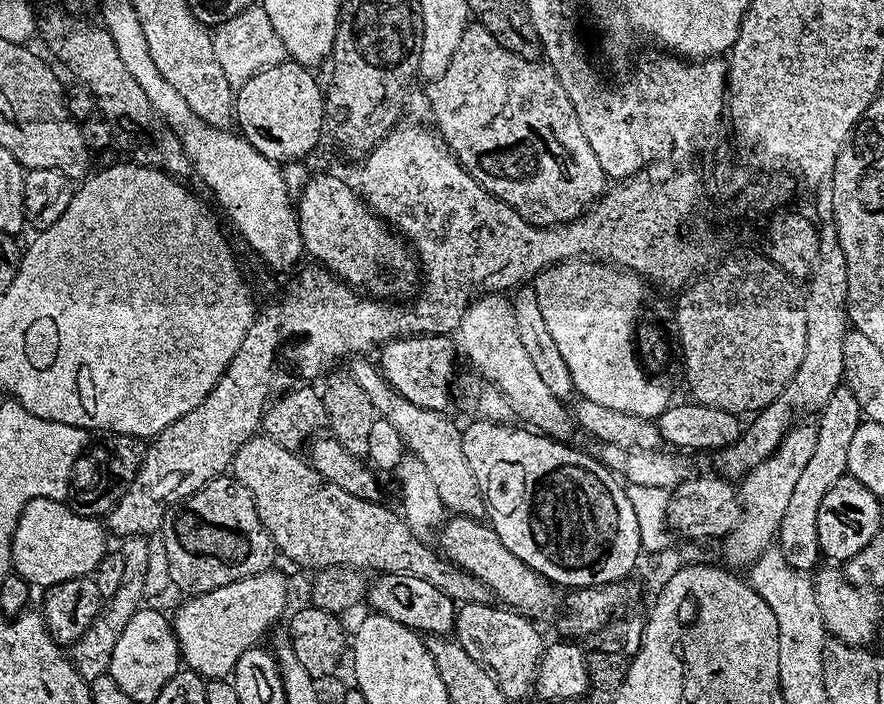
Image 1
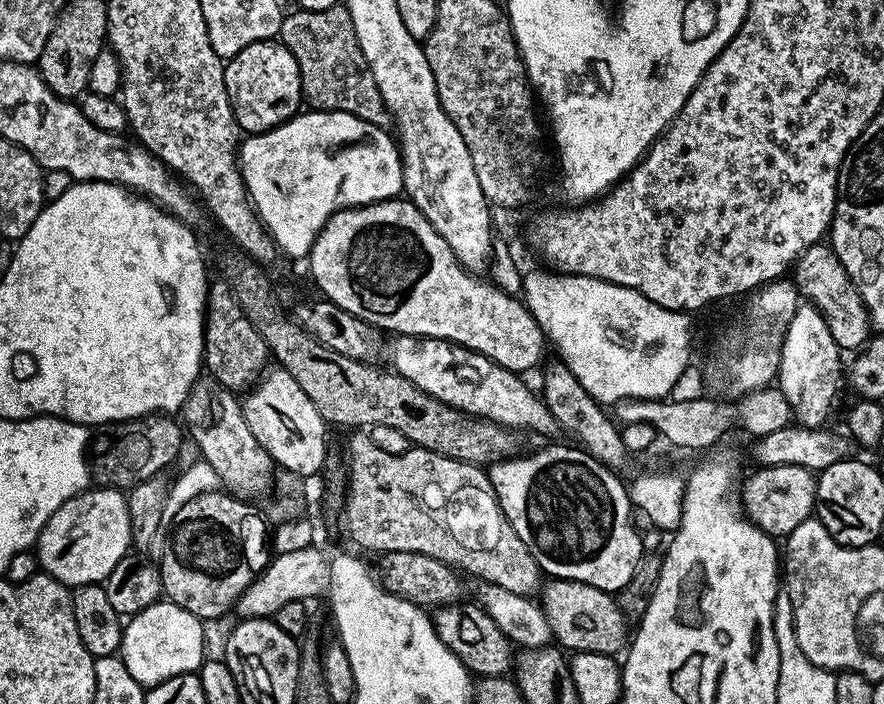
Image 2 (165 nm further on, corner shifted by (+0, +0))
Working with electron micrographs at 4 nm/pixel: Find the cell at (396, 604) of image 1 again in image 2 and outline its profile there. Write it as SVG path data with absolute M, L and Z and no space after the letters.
M468 603L441 604L435 609L434 615L432 616L432 624L436 627L438 638L442 638L442 642L467 666L469 673L473 677L507 677L514 668L514 645L512 641L506 638L506 634L498 628L497 623L494 622L494 618L490 618L490 614L486 614L479 603Z

